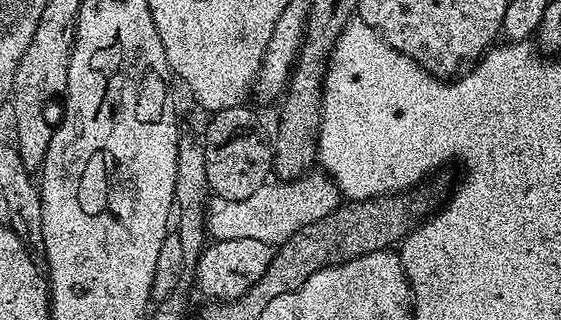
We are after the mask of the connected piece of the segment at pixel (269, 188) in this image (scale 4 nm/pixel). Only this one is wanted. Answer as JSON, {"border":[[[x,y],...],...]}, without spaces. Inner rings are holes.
{"border":[[[308,173],[291,181],[269,181],[258,193],[242,197],[242,201],[213,198],[206,207],[207,234],[213,240],[250,237],[273,245],[285,243],[298,229],[326,217],[338,206],[335,185],[326,176],[316,174]]]}

